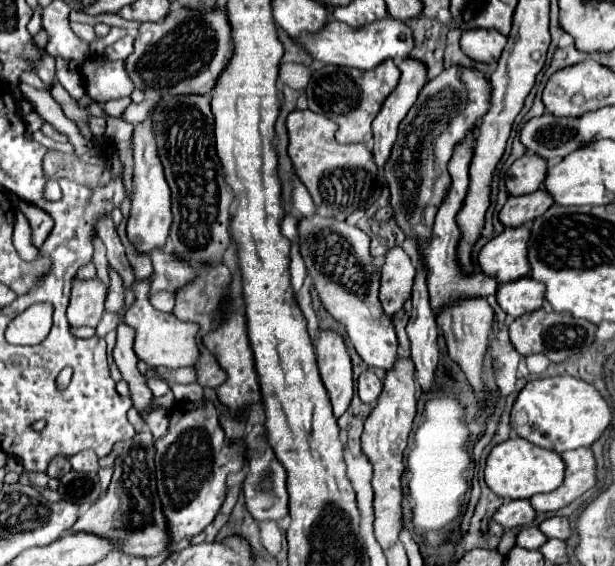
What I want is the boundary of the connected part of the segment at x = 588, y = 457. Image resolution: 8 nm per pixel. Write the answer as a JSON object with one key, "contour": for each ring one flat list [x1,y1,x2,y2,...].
{"contour":[[590,448,562,452,560,456,566,464,564,482,554,492,530,498,530,504,536,512,560,510,596,486,596,460]]}

